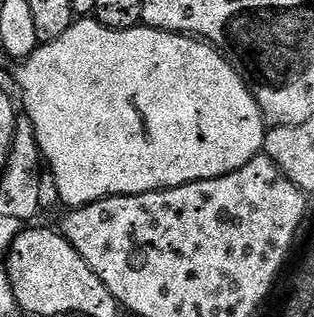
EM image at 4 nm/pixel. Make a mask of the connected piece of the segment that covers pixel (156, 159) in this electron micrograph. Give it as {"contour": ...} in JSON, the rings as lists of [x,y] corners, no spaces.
{"contour":[[[80,17],[57,40],[41,43],[36,52],[17,67],[20,68],[16,71],[16,83],[20,86],[19,102],[22,104],[23,114],[34,125],[40,154],[54,173],[60,203],[65,208],[84,207],[87,203],[96,203],[99,199],[110,198],[111,195],[141,195],[151,191],[164,191],[167,187],[181,187],[203,179],[217,179],[226,173],[240,171],[242,165],[246,165],[264,150],[264,115],[258,109],[250,89],[215,47],[191,35],[159,31],[143,25],[115,31],[96,22],[95,18]]]}

